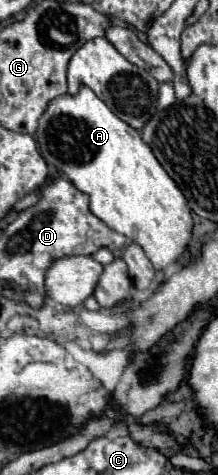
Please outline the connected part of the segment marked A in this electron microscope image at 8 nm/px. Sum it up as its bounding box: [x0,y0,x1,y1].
[36,86,194,270]

